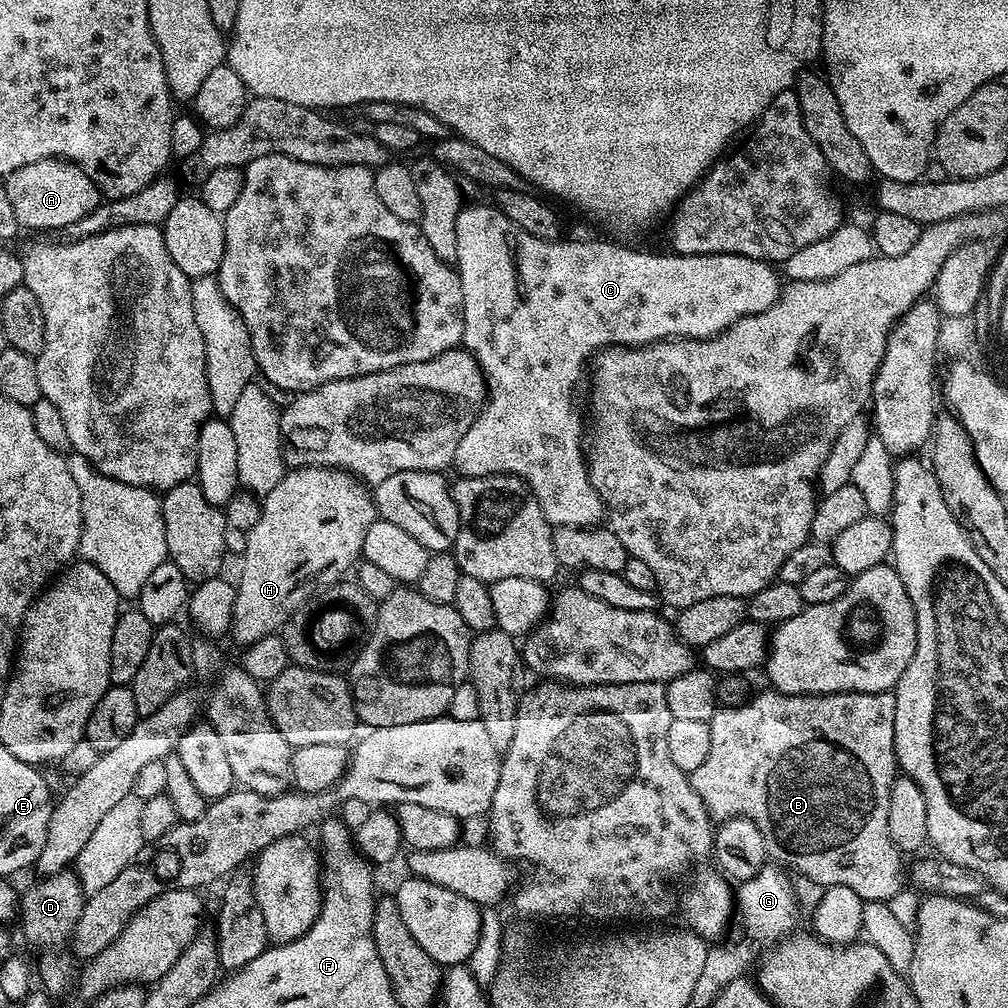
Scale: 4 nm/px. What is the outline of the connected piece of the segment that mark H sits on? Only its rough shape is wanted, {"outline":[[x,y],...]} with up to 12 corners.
{"outline":[[294,468],[244,544],[230,636],[279,633],[361,559],[373,493]]}

